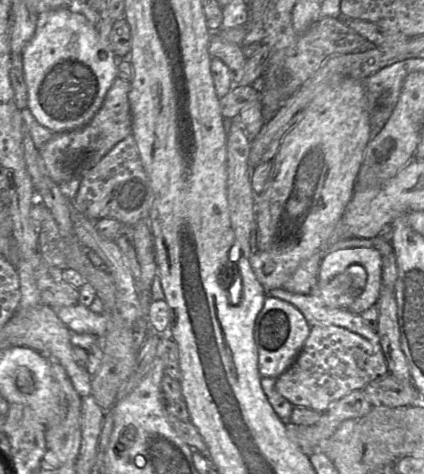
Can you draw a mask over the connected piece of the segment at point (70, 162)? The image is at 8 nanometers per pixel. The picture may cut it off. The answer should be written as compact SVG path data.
M115 78L100 109L85 126L54 134L38 151L45 168L56 184L80 179L93 168L117 143L131 133L129 91L131 82Z

